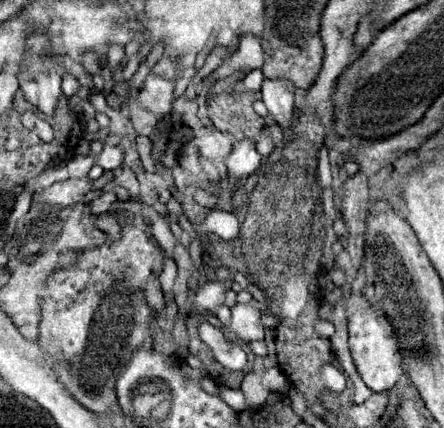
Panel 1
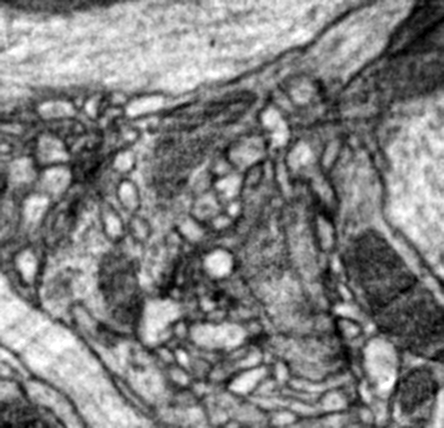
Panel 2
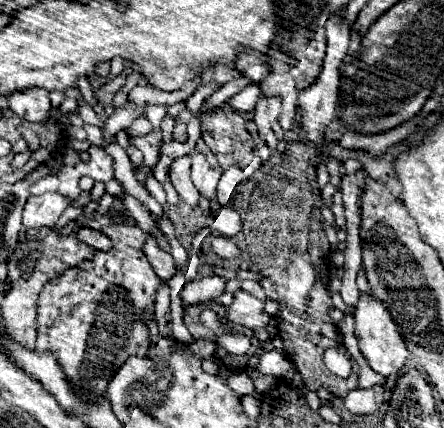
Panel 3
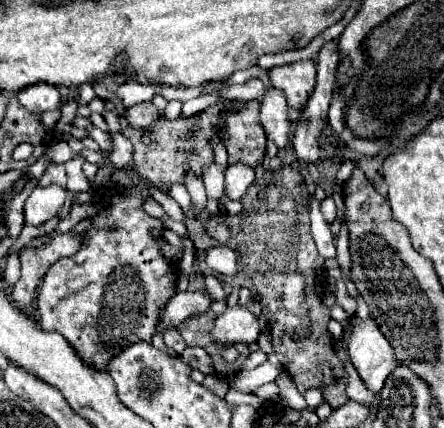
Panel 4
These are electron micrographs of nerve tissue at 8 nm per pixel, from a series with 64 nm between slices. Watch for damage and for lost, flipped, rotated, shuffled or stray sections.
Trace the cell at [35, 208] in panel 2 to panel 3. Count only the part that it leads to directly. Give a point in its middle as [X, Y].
[39, 212]

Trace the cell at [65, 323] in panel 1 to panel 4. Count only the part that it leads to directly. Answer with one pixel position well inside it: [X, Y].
[107, 297]

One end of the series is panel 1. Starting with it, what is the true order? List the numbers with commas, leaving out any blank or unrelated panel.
1, 3, 4, 2

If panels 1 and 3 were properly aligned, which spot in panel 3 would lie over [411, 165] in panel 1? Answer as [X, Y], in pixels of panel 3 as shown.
[414, 159]

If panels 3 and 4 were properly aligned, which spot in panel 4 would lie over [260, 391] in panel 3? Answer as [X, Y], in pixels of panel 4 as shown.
[254, 402]

